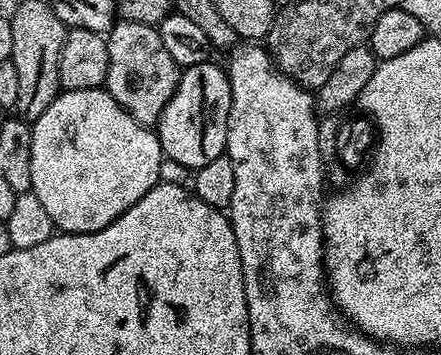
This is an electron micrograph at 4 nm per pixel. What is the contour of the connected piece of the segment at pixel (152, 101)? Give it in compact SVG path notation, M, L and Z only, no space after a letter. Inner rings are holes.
M118 19L107 33L107 54L109 65L103 85L105 91L123 106L123 110L127 110L127 114L131 114L131 118L135 118L135 122L156 125L167 102L171 102L171 94L175 94L182 74L175 58L171 58L163 47L163 38L159 38L156 28L143 26L143 22Z

